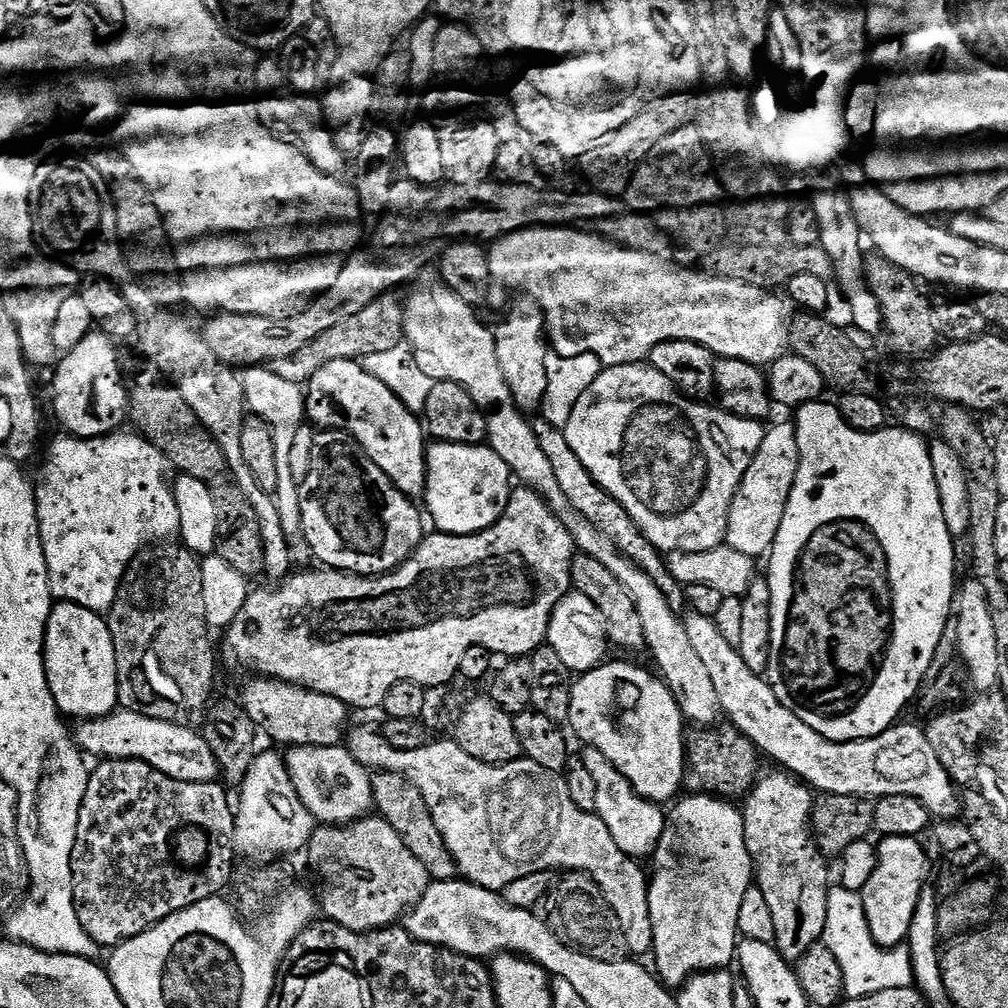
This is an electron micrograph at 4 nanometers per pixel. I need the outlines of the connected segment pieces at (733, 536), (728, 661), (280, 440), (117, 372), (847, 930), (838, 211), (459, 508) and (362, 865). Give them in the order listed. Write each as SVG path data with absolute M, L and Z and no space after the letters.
M795 423L776 424L765 431L762 446L758 446L758 454L754 454L754 462L750 462L750 470L746 470L730 506L727 547L753 558L764 558L771 553L778 526L782 526L782 518L788 509L790 490L798 474L799 457Z
M691 611L683 621L698 658L709 671L723 715L726 718L728 716L729 720L727 721L742 735L750 738L752 744L765 757L770 756L778 762L779 767L796 776L815 791L825 795L861 796L864 799L877 800L882 797L893 797L894 794L906 794L907 797L918 798L926 806L929 815L935 819L957 819L961 815L962 800L959 791L952 781L952 776L942 765L937 750L930 744L927 733L921 725L918 727L914 724L900 722L872 739L846 743L828 740L824 735L818 734L816 730L811 730L806 722L802 722L793 711L787 710L778 702L777 695L774 694L767 679L750 670L746 662L742 660L740 652L730 646L726 638L719 633L715 621L711 617Z
M257 366L243 369L242 390L244 403L251 415L262 418L274 434L274 454L278 457L278 486L275 490L278 518L282 518L282 530L289 538L299 537L302 533L302 514L300 513L300 484L290 471L290 450L294 447L294 438L298 430L305 427L304 411L305 389L294 382L285 382L272 372L271 367Z
M94 330L89 336L82 338L82 342L74 346L74 350L59 357L54 369L56 377L52 380L52 408L65 433L80 436L83 440L93 440L96 436L108 436L125 427L130 416L128 384L125 369L124 372L120 369L120 356L116 353L116 348L117 345L108 336Z
M839 886L829 887L826 902L826 930L822 941L838 958L844 975L844 991L855 998L866 994L878 994L878 990L898 990L913 987L912 959L907 947L883 948L874 942L870 926L866 922L864 897Z
M824 188L810 197L810 203L814 210L814 218L818 218L819 245L826 250L826 254L830 254L835 283L840 283L840 288L848 299L848 312L853 320L851 323L866 334L879 337L885 327L883 310L865 280L865 241L858 226L858 218L854 218L851 195L847 191L839 192L836 188Z
M436 442L427 449L427 454L428 477L422 500L428 503L427 515L430 520L432 515L439 531L450 536L472 536L498 522L508 505L510 473L493 448L484 444L462 446Z
M369 814L355 824L317 827L308 839L307 856L320 875L319 907L323 915L325 912L334 923L341 924L344 932L379 932L381 928L395 925L405 913L416 907L430 883L426 866L414 858L398 830L379 814Z

